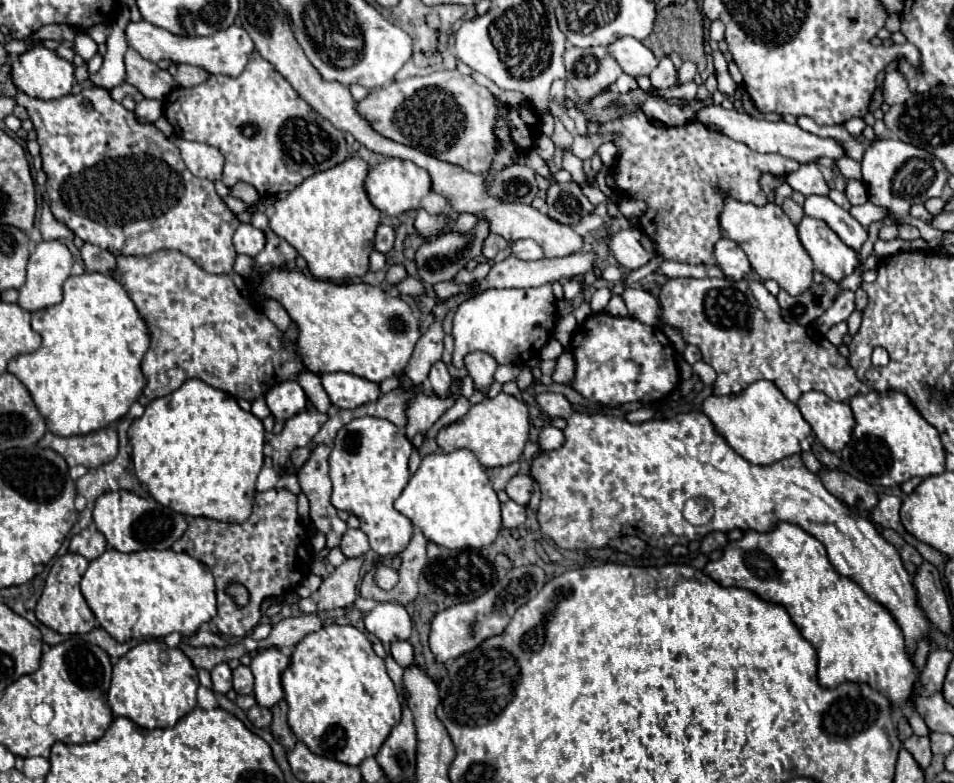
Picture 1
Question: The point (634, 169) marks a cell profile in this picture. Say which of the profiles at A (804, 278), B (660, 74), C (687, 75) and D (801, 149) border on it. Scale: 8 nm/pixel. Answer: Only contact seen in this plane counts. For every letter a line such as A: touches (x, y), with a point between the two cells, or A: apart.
A: touches (746, 201)
B: apart
C: apart
D: touches (746, 144)

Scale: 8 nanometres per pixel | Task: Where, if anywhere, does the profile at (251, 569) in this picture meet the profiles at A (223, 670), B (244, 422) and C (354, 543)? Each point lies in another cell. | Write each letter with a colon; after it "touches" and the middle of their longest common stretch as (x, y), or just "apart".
A: apart
B: touches (223, 520)
C: apart

